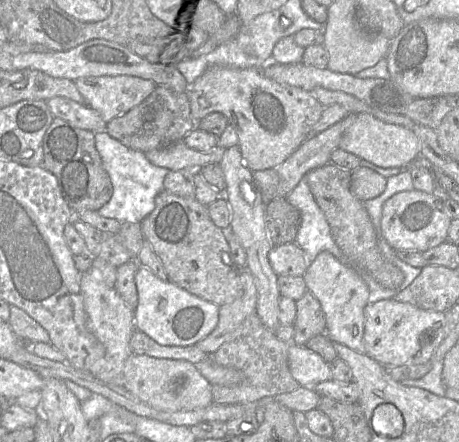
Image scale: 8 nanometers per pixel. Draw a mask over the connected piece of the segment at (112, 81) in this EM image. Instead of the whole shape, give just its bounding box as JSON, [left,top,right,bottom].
[75,74,158,125]

